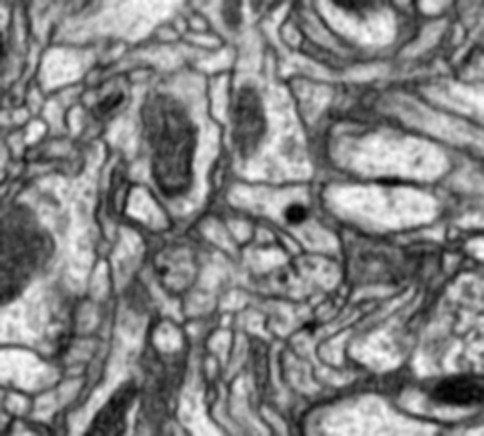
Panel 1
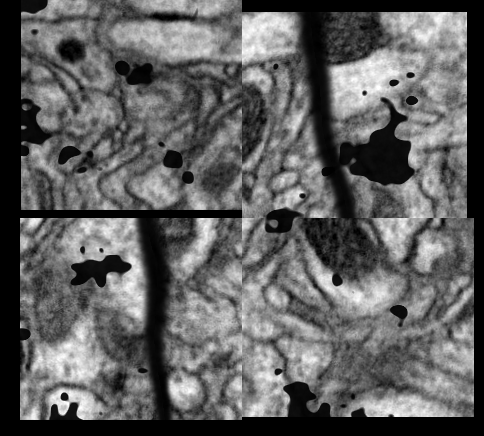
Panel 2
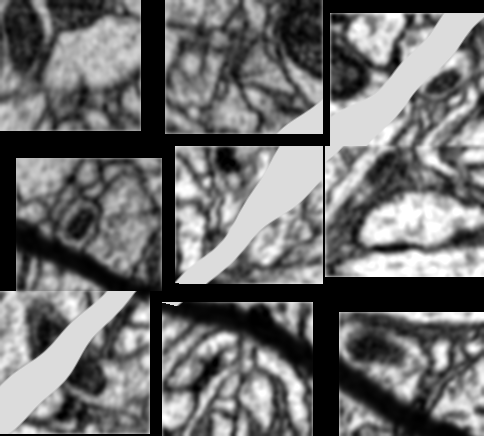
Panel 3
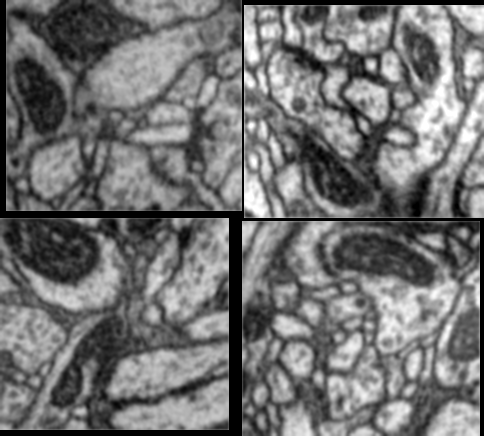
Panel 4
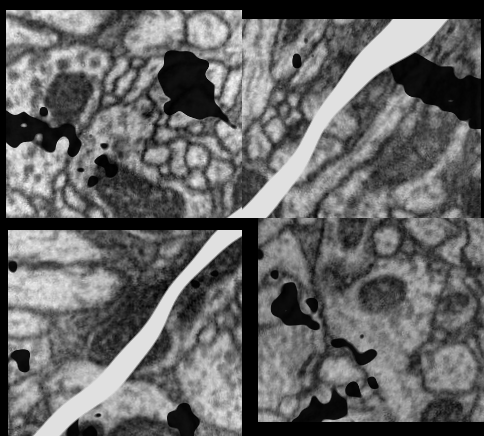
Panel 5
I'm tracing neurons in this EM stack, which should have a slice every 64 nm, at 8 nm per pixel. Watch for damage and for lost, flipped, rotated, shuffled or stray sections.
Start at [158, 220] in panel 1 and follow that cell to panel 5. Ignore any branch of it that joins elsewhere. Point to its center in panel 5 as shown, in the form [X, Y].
[386, 237]

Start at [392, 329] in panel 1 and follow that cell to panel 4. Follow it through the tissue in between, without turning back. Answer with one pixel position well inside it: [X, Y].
[413, 366]

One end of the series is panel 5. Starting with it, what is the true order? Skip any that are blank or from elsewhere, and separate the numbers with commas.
5, 4, 3, 2, 1

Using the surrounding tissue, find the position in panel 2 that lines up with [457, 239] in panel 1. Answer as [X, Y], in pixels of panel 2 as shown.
[236, 73]

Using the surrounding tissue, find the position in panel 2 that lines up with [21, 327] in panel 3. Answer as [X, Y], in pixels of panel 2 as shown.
[76, 316]

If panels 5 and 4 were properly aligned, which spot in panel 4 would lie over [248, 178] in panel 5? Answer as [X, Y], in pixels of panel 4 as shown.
[259, 326]

